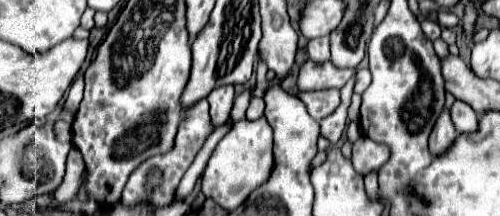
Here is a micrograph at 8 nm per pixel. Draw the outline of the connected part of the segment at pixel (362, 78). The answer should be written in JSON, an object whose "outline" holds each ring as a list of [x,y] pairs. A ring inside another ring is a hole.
{"outline":[[[361,66],[361,68],[357,70],[357,84],[355,84],[355,92],[361,94],[369,84],[371,84],[371,72],[369,72],[367,66]]]}

